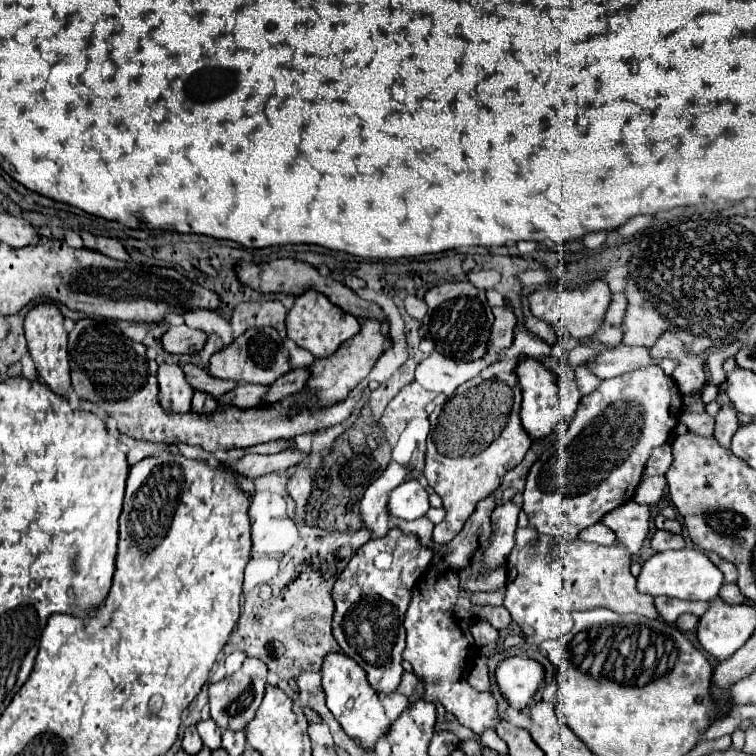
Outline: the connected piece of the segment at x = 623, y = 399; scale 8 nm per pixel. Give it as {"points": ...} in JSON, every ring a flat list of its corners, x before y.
{"points":[[647,366,603,380,595,392,581,398,567,432,559,436,557,442,545,450,529,470,523,492,523,510,527,512,533,528,561,540,577,540,581,530,597,524,607,512,619,508,635,496,635,488,643,478,651,450,669,440,669,434,675,430,683,410,683,396,679,388,657,388,657,380,657,366]]}

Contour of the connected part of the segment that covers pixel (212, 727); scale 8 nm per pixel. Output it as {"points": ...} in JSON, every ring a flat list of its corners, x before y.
{"points":[[211,718,209,720,199,720,197,732,199,732,199,736,201,736,201,740,207,748,215,750,215,748,221,746,221,728,215,724,215,720,211,720]]}

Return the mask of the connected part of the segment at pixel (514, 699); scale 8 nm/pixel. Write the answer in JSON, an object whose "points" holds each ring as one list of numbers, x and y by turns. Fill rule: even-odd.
{"points":[[513,656,499,662,495,680,501,688,503,698,509,702,509,706,523,710,533,702,535,692,543,684,545,670,533,658]]}

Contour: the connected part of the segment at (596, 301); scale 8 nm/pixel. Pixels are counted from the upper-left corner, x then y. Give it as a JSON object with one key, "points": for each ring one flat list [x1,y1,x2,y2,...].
{"points":[[595,280,585,290,567,290,563,286,545,286,541,290,535,290,529,296,531,312,537,318,553,324,559,330,569,332,573,338,589,338,603,322,609,302,611,302,611,292,603,280]]}

